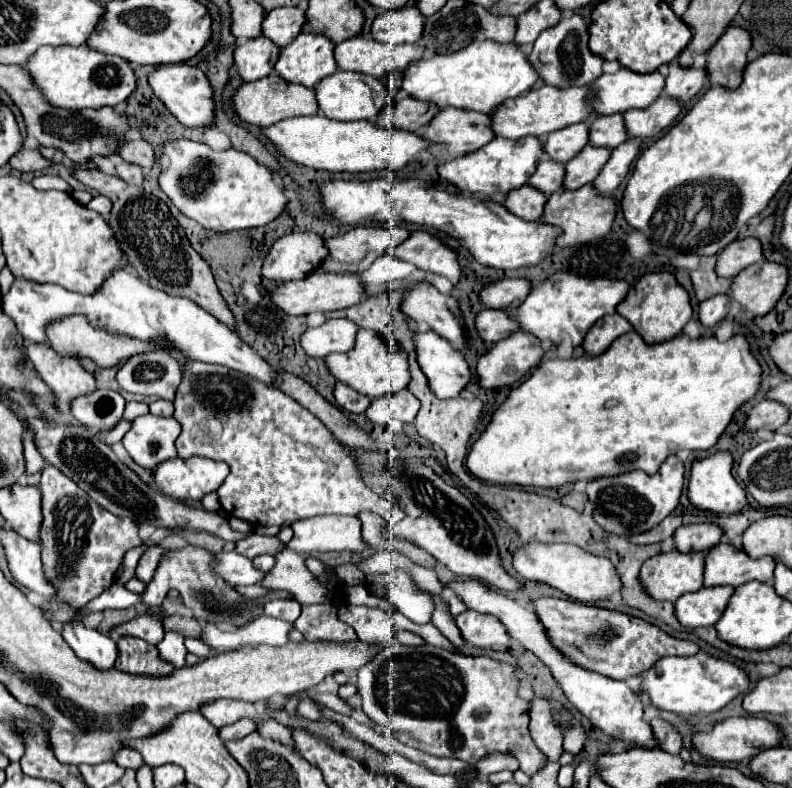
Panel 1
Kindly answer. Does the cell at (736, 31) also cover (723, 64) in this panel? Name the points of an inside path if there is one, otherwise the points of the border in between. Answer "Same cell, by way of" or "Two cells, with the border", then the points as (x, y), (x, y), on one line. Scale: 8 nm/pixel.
Same cell, by way of (732, 48)

